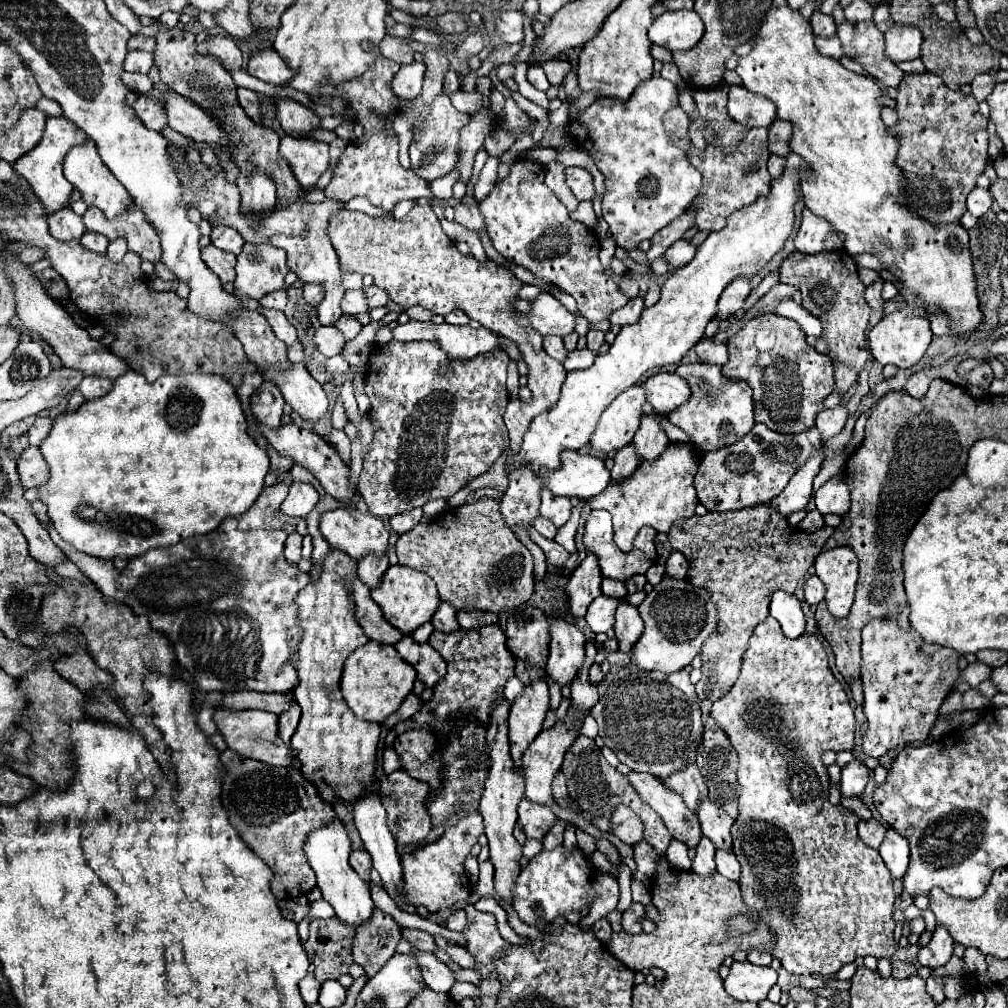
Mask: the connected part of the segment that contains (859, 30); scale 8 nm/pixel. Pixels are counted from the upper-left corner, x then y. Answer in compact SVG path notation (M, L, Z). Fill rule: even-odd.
M845 21L837 27L837 37L843 43L843 53L859 61L883 87L897 87L901 83L905 73L885 57L885 37L873 21Z

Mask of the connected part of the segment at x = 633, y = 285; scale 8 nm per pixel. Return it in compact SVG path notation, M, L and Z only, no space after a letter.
M623 275L621 277L621 291L627 295L627 297L637 297L639 295L639 285L637 285L637 281L633 279L633 277L629 277L629 275Z

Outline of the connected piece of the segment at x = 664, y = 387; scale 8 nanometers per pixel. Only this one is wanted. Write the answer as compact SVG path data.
M657 373L651 375L645 383L645 397L653 405L655 413L659 415L669 415L675 407L685 403L691 395L691 389L687 381L683 381L675 373Z

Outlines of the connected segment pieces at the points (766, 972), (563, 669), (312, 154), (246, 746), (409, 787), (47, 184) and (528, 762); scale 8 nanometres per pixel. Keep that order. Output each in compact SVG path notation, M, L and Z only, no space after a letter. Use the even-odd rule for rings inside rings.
M749 961L733 963L725 979L725 991L737 1001L763 1001L769 989L777 983L777 971L771 967L753 965Z
M547 615L549 633L551 633L551 649L547 661L547 675L553 677L561 687L575 679L577 671L585 659L585 635L573 623L565 619Z
M281 137L279 155L287 161L303 189L315 187L317 179L329 167L329 145L309 137Z
M215 709L213 713L213 721L219 729L219 733L223 735L225 743L229 749L233 749L235 753L255 759L255 761L263 761L275 767L289 767L293 761L293 755L289 751L289 747L281 741L279 731L277 731L277 715L269 713L269 711L257 711L257 709L247 709L247 711L233 711L233 709Z
M399 769L395 773L383 775L381 777L381 787L379 787L379 797L383 801L383 807L387 809L387 825L391 829L391 835L395 837L397 845L411 845L411 843L419 843L427 837L427 833L431 831L431 819L427 815L425 803L427 803L427 793L429 793L429 785L423 781L413 779L407 771Z
M63 115L61 117L47 117L43 139L39 139L41 143L35 145L35 149L31 149L31 153L25 153L19 161L13 163L13 169L23 179L27 179L27 183L31 185L33 193L39 197L39 201L43 203L43 207L47 209L47 213L59 211L59 209L63 209L69 203L73 185L63 175L63 161L65 161L65 155L69 153L71 147L77 147L81 143L87 143L87 139L89 139L87 133L83 133L81 129L77 129Z
M569 709L567 715L565 715L565 719L567 719L567 725L561 723L561 725L555 725L555 727L551 727L551 729L541 731L541 733L537 735L537 739L527 747L527 751L525 751L525 755L523 755L523 773L525 773L525 787L527 787L525 797L527 797L529 801L535 801L535 803L543 803L543 805L553 807L553 811L555 811L557 817L561 817L561 819L573 823L576 827L584 830L593 838L599 839L599 837L605 837L609 839L609 841L616 846L621 857L633 857L633 847L624 844L611 834L599 831L590 821L587 821L582 817L577 819L576 813L573 813L573 811L567 811L567 809L561 809L561 807L553 801L553 795L551 795L551 781L553 781L555 773L561 769L563 755L565 755L565 751L573 745L573 741L579 737L579 731L581 731L581 725L583 725L583 721L579 721L579 725L575 725L575 709Z

